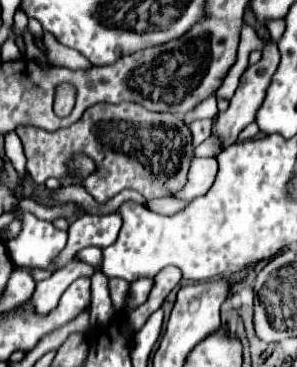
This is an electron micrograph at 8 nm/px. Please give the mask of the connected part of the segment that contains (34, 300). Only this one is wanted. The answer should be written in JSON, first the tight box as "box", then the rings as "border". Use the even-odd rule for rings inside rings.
{"box":[30,262,94,316],"border":[[[70,262],[60,272],[54,272],[50,278],[36,282],[36,290],[30,298],[30,304],[38,316],[46,316],[50,310],[54,310],[60,302],[60,296],[64,290],[78,278],[78,276],[92,276],[94,270],[88,264],[82,262]]]}

